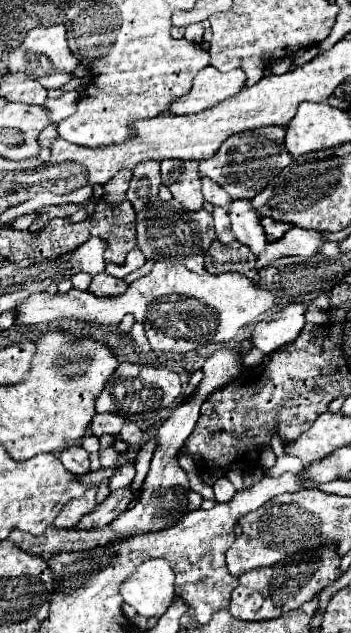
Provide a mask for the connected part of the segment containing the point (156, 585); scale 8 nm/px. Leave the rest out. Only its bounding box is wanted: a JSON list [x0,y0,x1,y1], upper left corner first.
[119,559,175,617]

